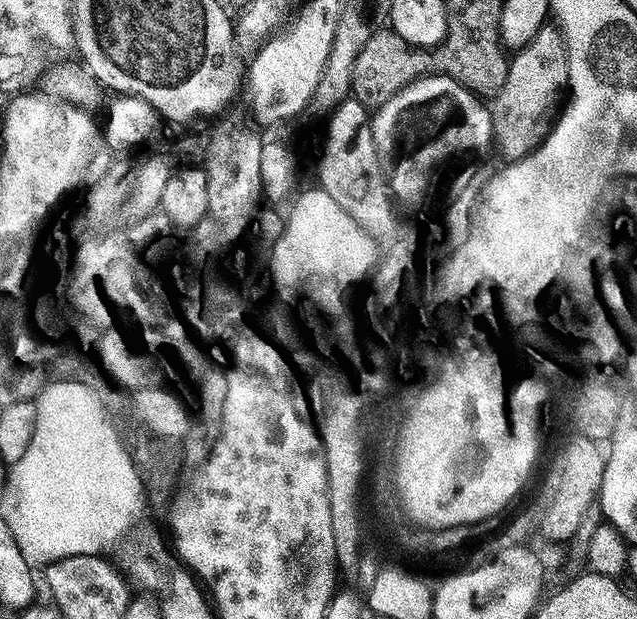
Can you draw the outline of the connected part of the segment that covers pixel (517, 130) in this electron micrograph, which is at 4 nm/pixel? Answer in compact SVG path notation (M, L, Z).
M547 24L532 36L527 46L522 47L509 59L506 79L500 92L489 103L490 123L494 129L494 142L502 149L506 160L528 156L543 142L551 130L552 119L559 109L558 97L563 97L568 86L568 56L566 42L557 25Z

